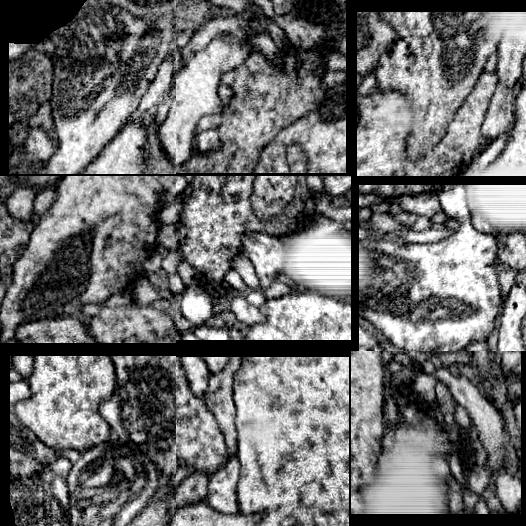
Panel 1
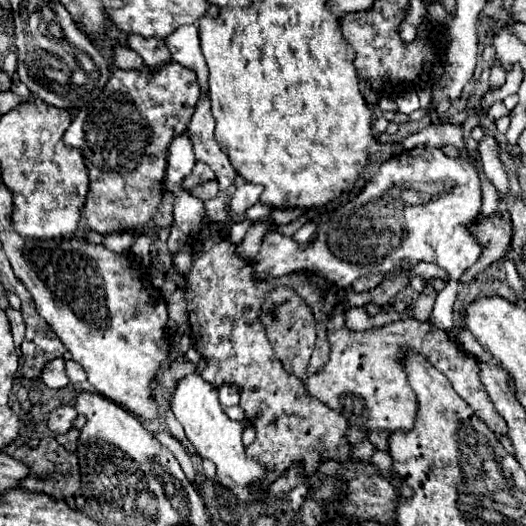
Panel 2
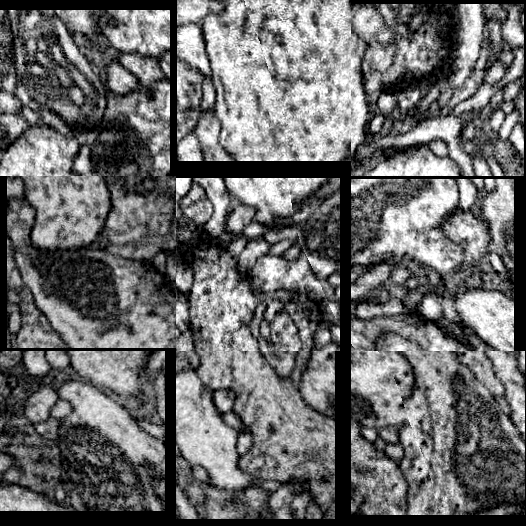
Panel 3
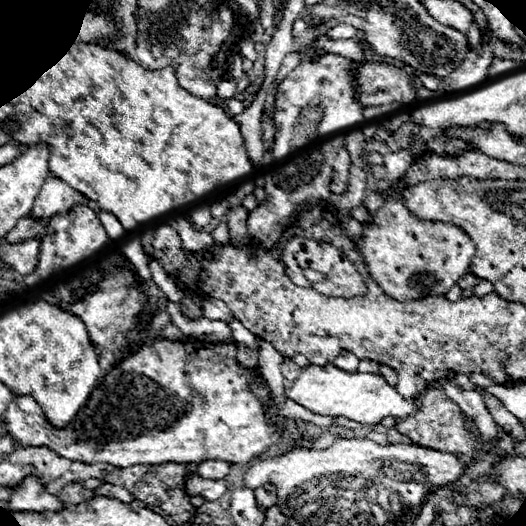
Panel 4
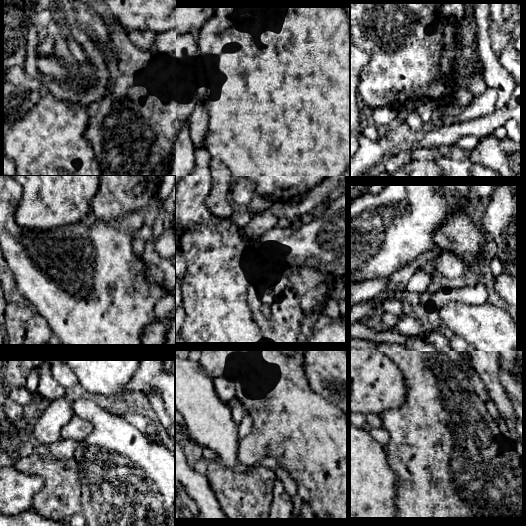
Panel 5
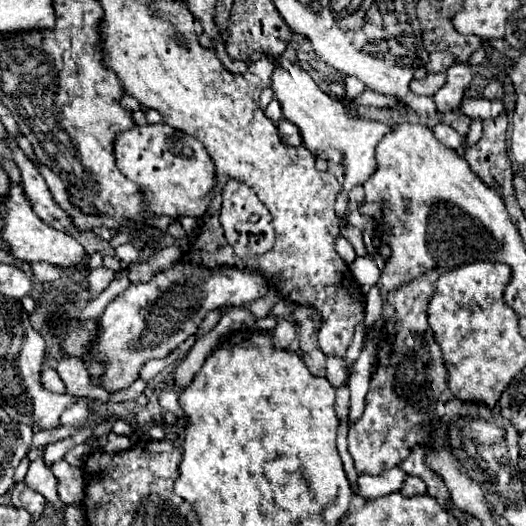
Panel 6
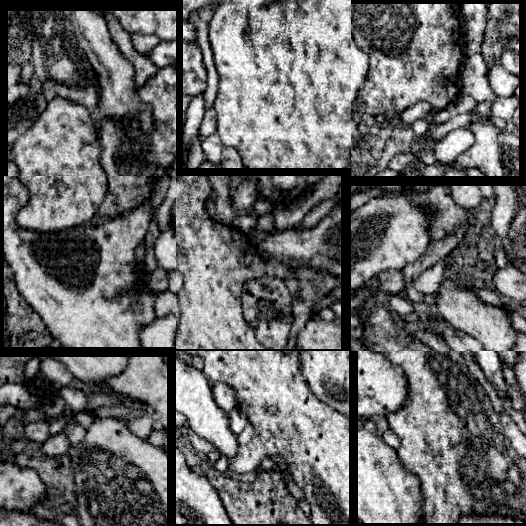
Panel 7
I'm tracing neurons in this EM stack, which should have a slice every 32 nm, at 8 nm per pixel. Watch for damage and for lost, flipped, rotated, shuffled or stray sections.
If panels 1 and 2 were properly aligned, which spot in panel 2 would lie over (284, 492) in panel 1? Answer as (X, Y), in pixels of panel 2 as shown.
(245, 35)

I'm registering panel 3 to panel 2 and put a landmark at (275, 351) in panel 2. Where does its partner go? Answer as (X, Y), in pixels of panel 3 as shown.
(266, 356)

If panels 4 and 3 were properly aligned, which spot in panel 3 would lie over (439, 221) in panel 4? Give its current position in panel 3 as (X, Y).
(398, 353)

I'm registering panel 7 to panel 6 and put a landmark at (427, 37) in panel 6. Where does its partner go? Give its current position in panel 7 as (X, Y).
(67, 470)

